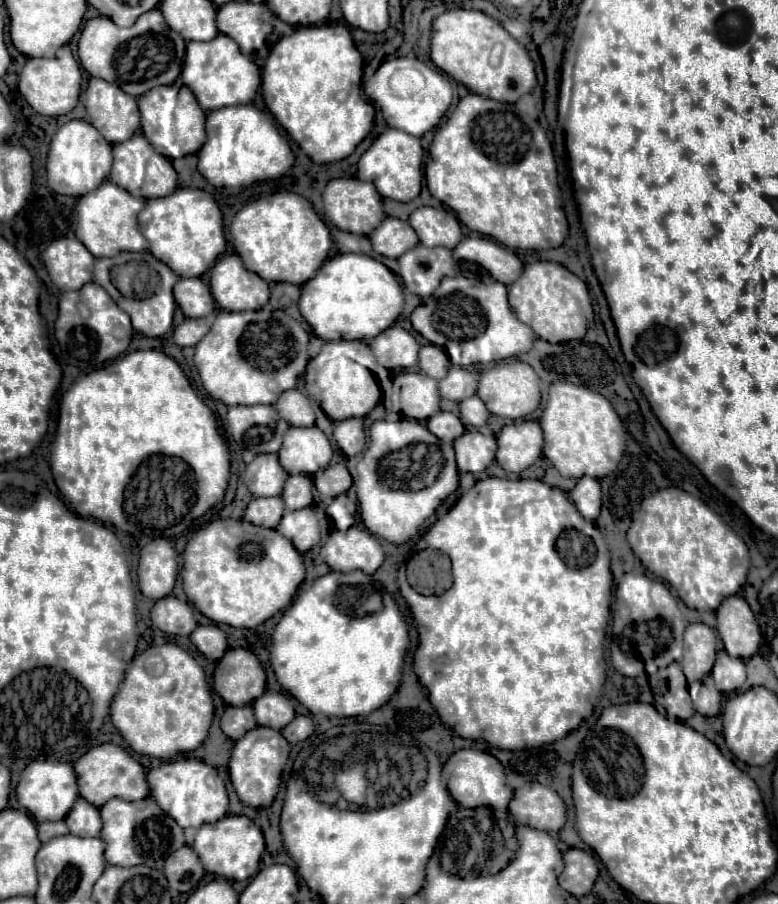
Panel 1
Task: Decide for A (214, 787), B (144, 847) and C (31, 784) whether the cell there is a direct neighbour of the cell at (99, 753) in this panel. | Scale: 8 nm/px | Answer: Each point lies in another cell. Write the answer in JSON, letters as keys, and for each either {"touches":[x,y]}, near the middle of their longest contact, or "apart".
{"A":{"touches":[146,781]},"B":{"touches":[124,799]},"C":{"touches":[76,779]}}

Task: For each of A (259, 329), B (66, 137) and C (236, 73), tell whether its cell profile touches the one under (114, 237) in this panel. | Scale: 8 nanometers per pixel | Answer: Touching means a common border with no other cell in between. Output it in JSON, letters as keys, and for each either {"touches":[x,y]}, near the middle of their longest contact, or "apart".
{"A":"apart","B":{"touches":[92,190]},"C":"apart"}

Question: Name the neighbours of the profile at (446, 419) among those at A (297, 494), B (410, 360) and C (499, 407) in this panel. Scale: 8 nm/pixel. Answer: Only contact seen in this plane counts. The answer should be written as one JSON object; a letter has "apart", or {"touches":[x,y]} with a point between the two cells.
{"A":"apart","B":"apart","C":"apart"}

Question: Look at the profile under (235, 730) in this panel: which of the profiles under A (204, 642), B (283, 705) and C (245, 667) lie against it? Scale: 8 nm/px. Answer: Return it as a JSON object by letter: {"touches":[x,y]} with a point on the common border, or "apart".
{"A":"apart","B":{"touches":[254,715]},"C":{"touches":[237,705]}}

